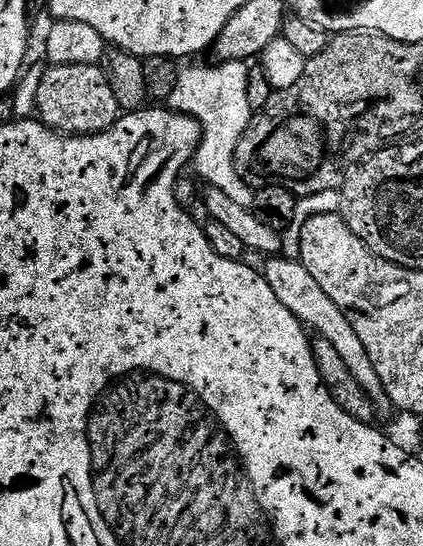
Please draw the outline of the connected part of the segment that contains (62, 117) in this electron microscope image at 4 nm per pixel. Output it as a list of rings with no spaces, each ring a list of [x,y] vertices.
[[[52,65],[45,70],[42,85],[38,85],[36,115],[39,122],[51,131],[59,131],[61,135],[97,135],[100,131],[110,131],[121,114],[118,97],[114,97],[114,89],[110,89],[103,66]]]

